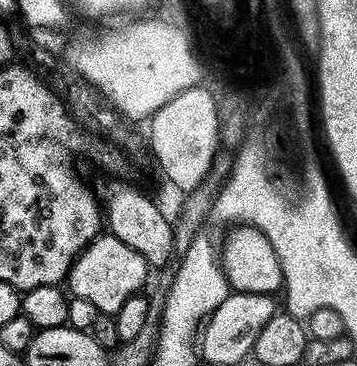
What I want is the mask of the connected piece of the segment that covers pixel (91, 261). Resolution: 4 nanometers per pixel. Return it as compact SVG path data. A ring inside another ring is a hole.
M102 234L93 239L92 244L81 253L73 262L67 277L68 291L73 296L87 298L87 302L93 303L98 312L115 314L127 298L138 295L144 289L145 280L150 274L149 263L131 250L131 246L119 242L111 234Z

